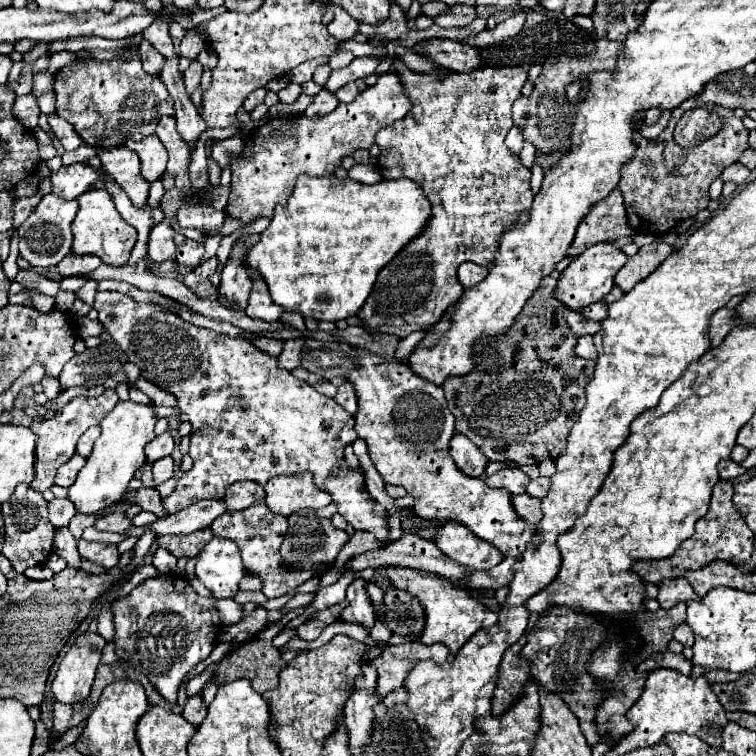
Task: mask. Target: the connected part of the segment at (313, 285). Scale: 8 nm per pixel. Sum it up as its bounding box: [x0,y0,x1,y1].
[248,173,432,321]

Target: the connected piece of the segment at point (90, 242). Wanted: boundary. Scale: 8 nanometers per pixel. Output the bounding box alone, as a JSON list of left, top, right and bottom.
[72,189,138,267]

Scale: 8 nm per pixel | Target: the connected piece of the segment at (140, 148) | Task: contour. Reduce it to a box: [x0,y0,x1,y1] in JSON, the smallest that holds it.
[126,135,166,183]

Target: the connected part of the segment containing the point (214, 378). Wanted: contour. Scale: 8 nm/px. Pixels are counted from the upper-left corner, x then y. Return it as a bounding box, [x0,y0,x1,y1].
[92,291,392,545]

